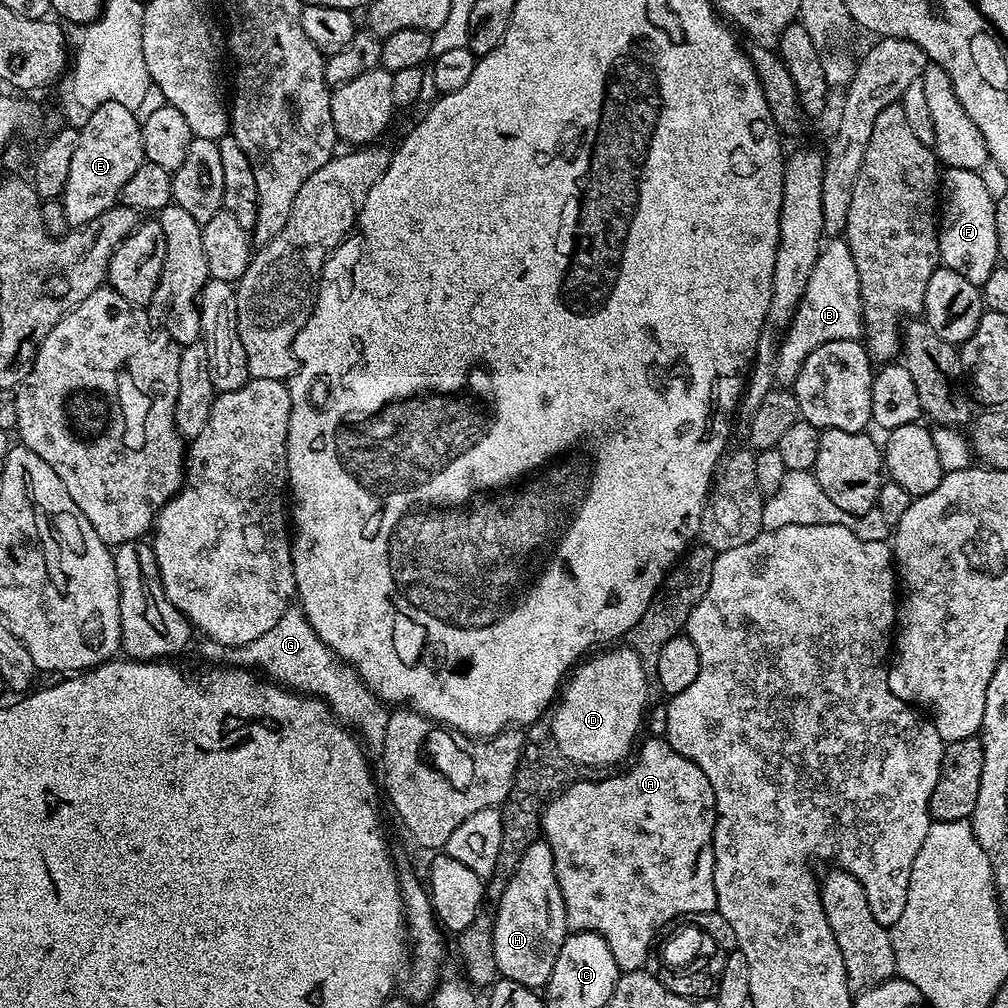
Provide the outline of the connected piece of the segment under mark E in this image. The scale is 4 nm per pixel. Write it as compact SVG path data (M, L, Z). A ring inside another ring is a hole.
M101 99L98 107L87 113L88 121L79 125L78 146L74 146L74 159L70 162L70 178L66 178L66 190L62 203L66 218L72 228L81 228L86 222L98 218L106 210L115 208L120 191L134 170L142 166L144 147L140 133L141 121L120 100Z

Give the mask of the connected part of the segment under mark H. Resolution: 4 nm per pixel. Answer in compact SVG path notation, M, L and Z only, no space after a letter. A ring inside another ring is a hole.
M543 838L536 839L532 845L526 847L526 852L522 854L521 861L518 862L517 869L514 870L495 910L493 950L499 975L533 990L543 989L554 970L554 962L558 962L558 950L562 950L564 940L570 934L562 902L562 890L558 890L558 878L554 874L554 854Z

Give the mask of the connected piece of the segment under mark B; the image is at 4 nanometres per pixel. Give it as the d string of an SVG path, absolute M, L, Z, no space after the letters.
M832 238L821 247L820 257L810 274L810 282L806 282L806 290L802 294L802 300L798 302L798 310L784 330L780 341L780 347L776 350L775 379L781 385L795 385L798 374L802 370L802 362L818 350L826 342L838 342L839 340L860 340L864 334L864 304L860 300L860 279L858 278L858 266L854 266L854 254L850 250L848 241L843 238Z

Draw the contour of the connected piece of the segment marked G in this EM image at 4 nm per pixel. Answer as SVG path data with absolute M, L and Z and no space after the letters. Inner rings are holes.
M298 606L289 608L282 618L262 638L238 648L228 648L226 654L233 665L255 670L267 679L305 696L315 696L332 709L332 715L345 726L360 730L364 755L369 761L379 761L382 742L386 742L386 722L389 705L379 700L355 668L343 663L339 656L314 634L304 611Z

